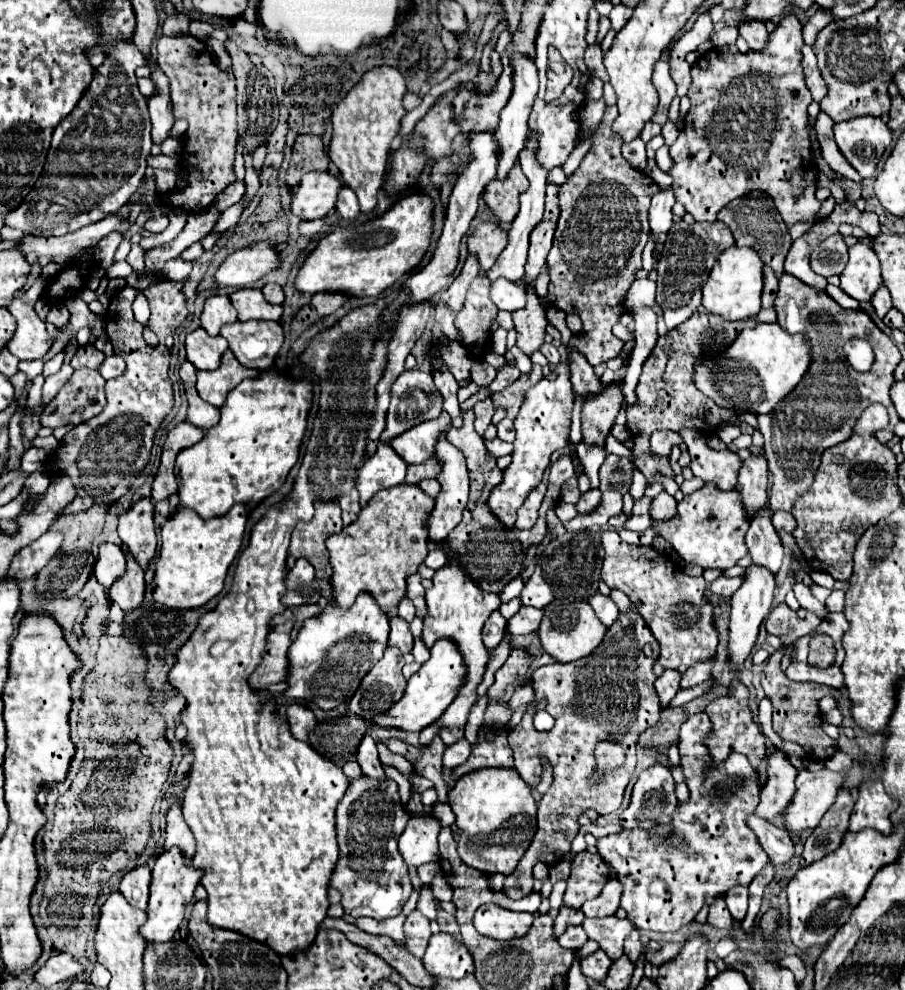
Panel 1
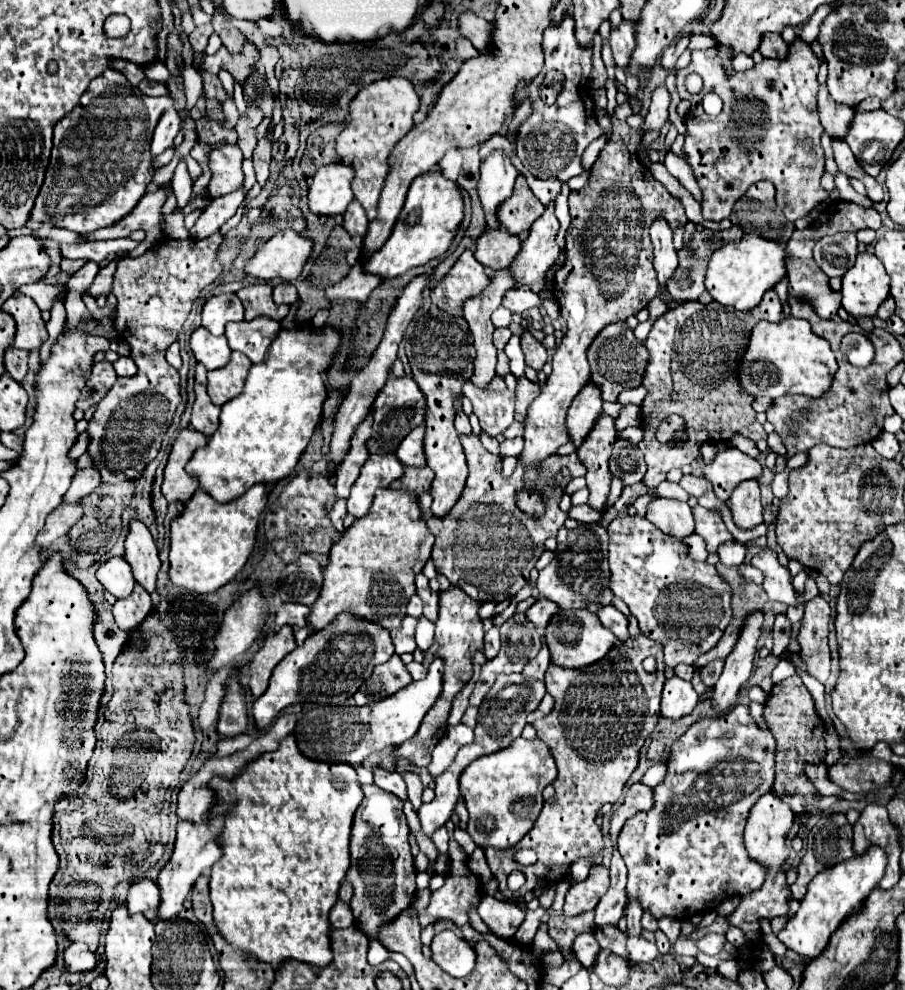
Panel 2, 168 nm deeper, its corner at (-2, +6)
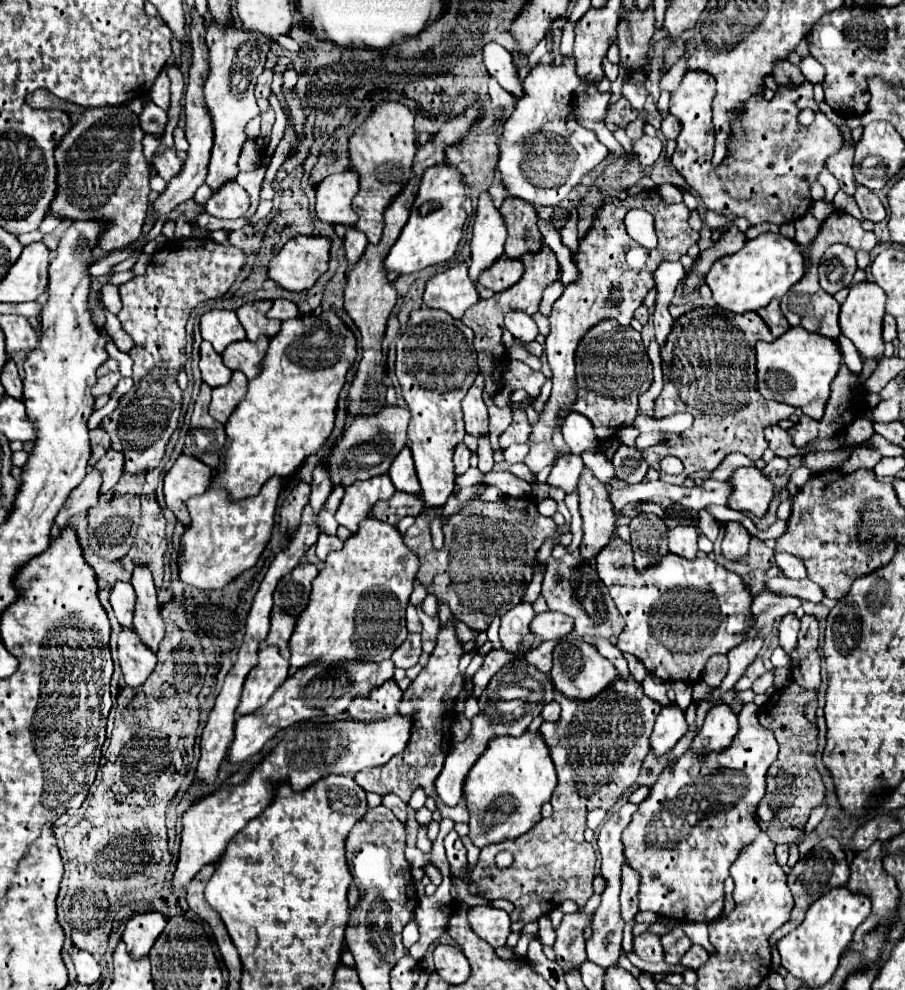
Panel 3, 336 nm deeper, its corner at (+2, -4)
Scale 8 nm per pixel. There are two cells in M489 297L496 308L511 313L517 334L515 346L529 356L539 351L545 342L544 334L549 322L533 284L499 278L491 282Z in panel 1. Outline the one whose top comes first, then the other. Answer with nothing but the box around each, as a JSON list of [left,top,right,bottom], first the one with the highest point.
[[489,278,527,313],[511,284,549,356]]

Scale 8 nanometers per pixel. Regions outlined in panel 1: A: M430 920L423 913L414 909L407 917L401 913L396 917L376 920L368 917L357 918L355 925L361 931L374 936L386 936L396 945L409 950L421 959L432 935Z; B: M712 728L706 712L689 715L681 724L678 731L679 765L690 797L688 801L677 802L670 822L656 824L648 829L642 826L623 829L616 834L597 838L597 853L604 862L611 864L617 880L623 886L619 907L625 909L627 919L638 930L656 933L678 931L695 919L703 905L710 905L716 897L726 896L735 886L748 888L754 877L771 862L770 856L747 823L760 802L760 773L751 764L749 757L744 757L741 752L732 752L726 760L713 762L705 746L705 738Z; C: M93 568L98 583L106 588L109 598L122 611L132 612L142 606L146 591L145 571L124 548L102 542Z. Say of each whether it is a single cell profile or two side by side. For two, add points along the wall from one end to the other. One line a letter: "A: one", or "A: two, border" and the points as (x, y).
A: two, border (407, 917), (402, 926), (406, 948)
B: one
C: two, border (125, 552), (126, 568), (124, 573), (109, 590)

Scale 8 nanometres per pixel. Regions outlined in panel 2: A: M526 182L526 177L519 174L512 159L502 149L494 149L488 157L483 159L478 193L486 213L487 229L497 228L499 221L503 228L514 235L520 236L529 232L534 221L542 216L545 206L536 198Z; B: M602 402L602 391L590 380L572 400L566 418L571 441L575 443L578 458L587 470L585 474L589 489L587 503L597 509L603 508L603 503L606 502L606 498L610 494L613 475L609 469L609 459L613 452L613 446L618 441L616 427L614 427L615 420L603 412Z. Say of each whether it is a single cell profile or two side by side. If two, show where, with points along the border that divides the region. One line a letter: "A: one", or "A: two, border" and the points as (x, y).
A: two, border (519, 174), (515, 178), (511, 194), (495, 210), (496, 217), (499, 220)
B: two, border (603, 413), (593, 422), (585, 437), (576, 447)

